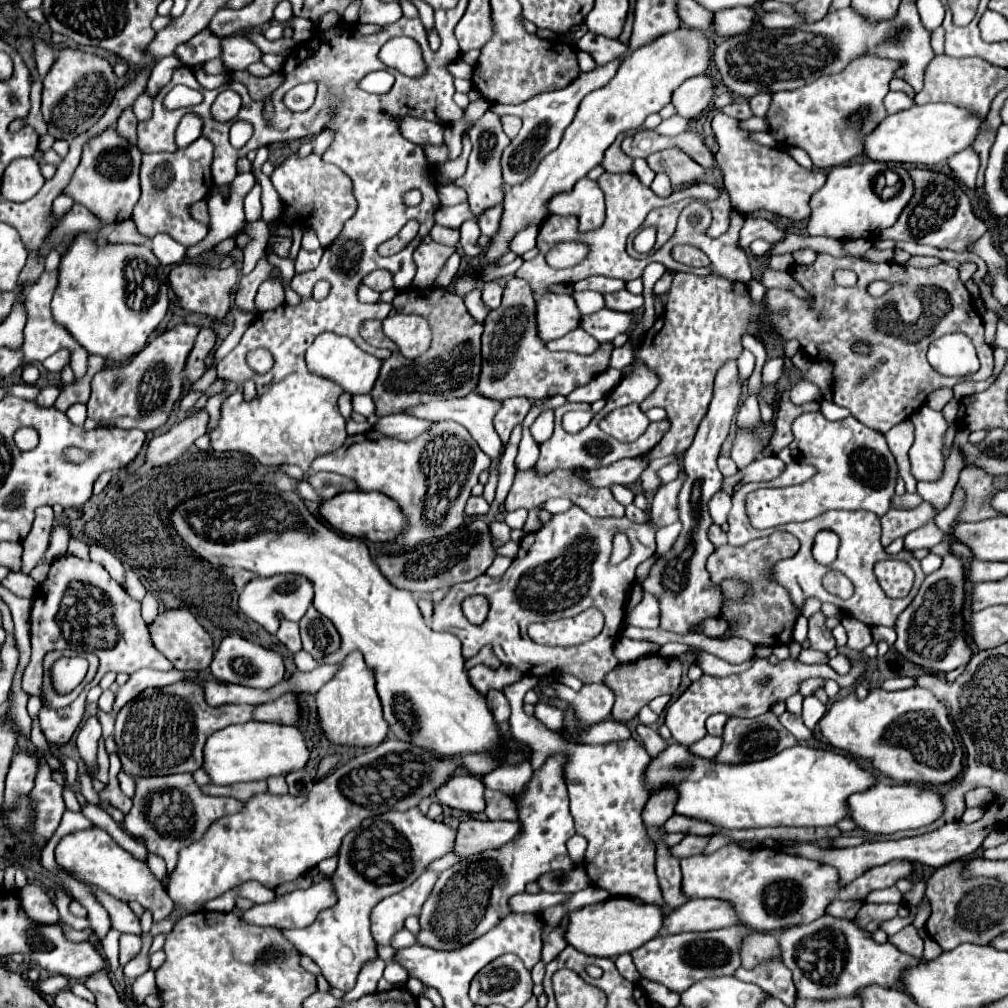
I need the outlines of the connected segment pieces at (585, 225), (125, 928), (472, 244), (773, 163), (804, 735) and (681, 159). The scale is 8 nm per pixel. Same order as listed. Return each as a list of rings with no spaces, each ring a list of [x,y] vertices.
[[[582,178],[572,192],[558,194],[550,202],[550,214],[578,216],[580,230],[594,230],[604,222],[604,194],[596,182]]]
[[[92,888],[92,890],[94,890],[94,894],[96,894],[96,898],[98,898],[98,902],[108,910],[108,914],[110,914],[110,918],[112,918],[112,926],[114,926],[116,930],[126,932],[126,934],[136,934],[136,936],[142,934],[140,918],[138,918],[124,902],[112,898],[110,894],[106,894],[106,892],[98,890],[98,888]]]
[[[466,220],[462,226],[460,226],[460,246],[462,250],[466,252],[466,256],[472,256],[472,258],[478,258],[484,253],[484,248],[476,244],[481,235],[481,231],[478,224],[474,220]]]
[[[722,112],[712,120],[712,130],[718,142],[716,160],[724,172],[724,186],[730,194],[732,208],[750,214],[756,210],[768,210],[792,220],[804,220],[810,196],[826,182],[826,172],[814,168],[806,170],[796,164],[784,150],[760,146],[748,140],[748,132],[738,128],[738,122]]]
[[[784,712],[784,714],[780,716],[780,722],[782,722],[782,726],[786,726],[786,730],[790,730],[790,734],[792,734],[794,738],[798,738],[798,740],[808,740],[808,738],[812,738],[812,732],[804,726],[804,722],[802,722],[800,716],[790,714],[790,712]]]
[[[662,150],[650,154],[646,162],[654,172],[666,172],[670,182],[678,188],[694,184],[704,174],[704,168],[700,164],[694,164],[694,160],[686,158],[686,154],[680,150]]]

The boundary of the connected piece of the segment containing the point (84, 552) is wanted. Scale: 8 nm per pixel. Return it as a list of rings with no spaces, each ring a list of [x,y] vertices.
[[[74,537],[69,539],[67,553],[78,556],[84,560],[90,560],[88,545]]]

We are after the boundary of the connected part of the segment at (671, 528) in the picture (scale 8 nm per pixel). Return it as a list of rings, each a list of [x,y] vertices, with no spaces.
[[[680,522],[666,526],[666,530],[656,532],[656,554],[664,554],[664,550],[668,550],[668,546],[672,546],[672,542],[678,538],[680,534]]]

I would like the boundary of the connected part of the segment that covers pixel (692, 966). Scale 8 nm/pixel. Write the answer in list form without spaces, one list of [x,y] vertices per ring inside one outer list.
[[[742,926],[708,930],[708,932],[684,932],[674,936],[656,936],[632,952],[638,972],[650,980],[664,984],[672,992],[684,992],[690,984],[712,978],[730,976],[740,968],[740,940],[746,934]]]

